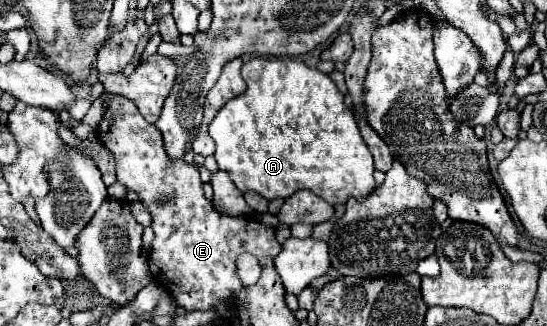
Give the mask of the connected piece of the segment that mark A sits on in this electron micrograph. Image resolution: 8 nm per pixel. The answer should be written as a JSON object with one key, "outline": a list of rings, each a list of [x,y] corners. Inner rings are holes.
{"outline":[[[253,58],[243,64],[241,76],[247,82],[247,90],[229,100],[209,124],[209,134],[217,146],[215,160],[219,170],[229,172],[233,184],[241,192],[253,190],[273,200],[289,198],[297,190],[307,188],[331,206],[345,204],[349,196],[363,200],[373,194],[377,188],[373,178],[373,156],[359,134],[353,112],[343,102],[343,94],[327,74],[293,58]]]}

